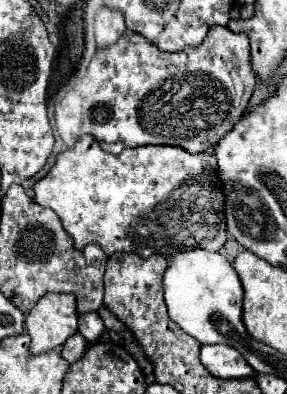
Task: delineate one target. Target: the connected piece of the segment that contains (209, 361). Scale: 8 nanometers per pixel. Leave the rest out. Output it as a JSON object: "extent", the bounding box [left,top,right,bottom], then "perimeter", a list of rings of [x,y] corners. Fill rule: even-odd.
{"extent":[200,344,254,378],"perimeter":[[[226,344],[202,346],[200,360],[218,378],[250,378],[254,374],[246,360],[242,360],[242,354]]]}

